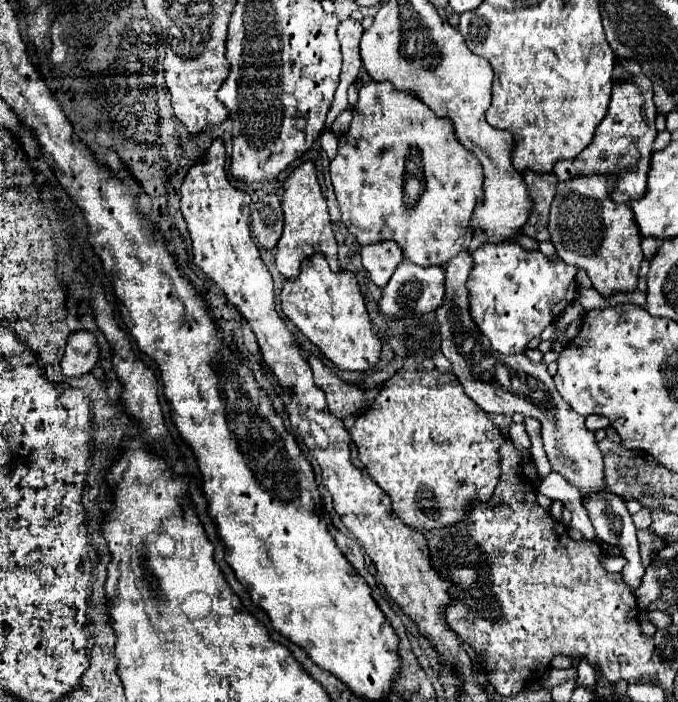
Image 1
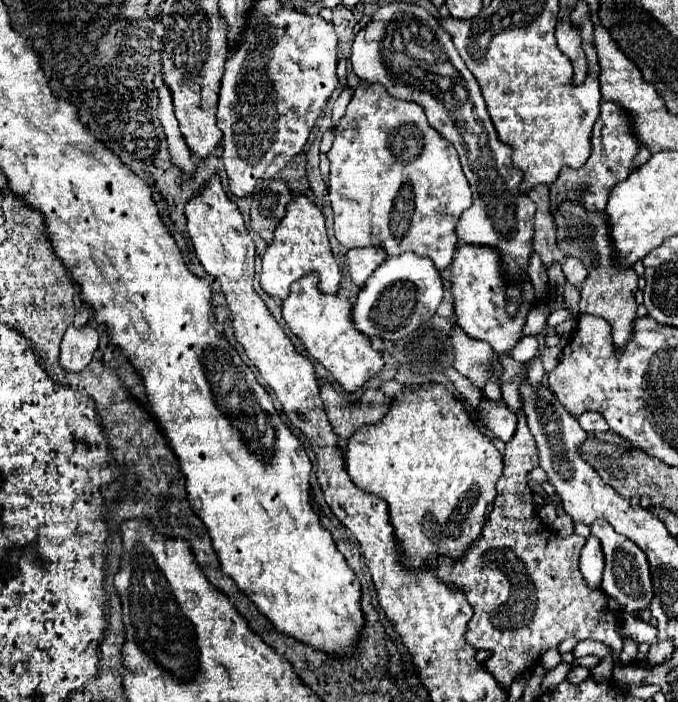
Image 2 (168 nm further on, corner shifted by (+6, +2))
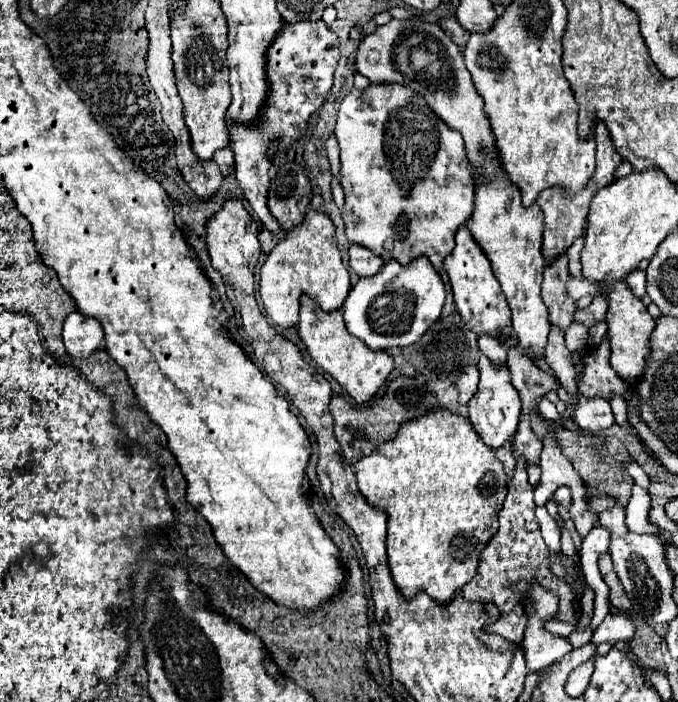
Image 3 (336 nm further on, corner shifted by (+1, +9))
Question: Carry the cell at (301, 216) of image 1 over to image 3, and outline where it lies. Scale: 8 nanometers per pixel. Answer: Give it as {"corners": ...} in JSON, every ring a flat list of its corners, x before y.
{"corners":[[310,210,300,226,288,232,284,240,268,254,268,260,260,272,260,298,274,324,292,328,298,324,300,296,308,296,324,312,340,310,350,292,348,270,342,264,340,250,336,248,332,220,316,210]]}

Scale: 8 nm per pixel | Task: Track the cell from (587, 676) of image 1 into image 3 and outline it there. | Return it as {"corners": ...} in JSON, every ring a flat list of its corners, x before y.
{"corners":[[608,614,598,628,594,628,592,642,598,646,602,642,622,644,634,636,634,622,628,614]]}

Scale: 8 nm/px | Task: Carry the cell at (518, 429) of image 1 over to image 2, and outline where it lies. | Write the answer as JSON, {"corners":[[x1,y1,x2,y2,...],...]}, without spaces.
{"corners":[[483,399,479,409,477,409,477,417,493,431,493,435,497,435,501,441,509,441,511,435,517,429,517,415,511,413,507,409,505,403,493,403,489,399]]}

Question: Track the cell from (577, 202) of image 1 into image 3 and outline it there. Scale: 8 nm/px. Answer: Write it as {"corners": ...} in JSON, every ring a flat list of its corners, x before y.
{"corners":[[614,282,612,286,602,284,602,292,604,296,610,300,610,308,606,314,606,322,608,322,608,342,610,342,610,366,612,370,628,384,634,386,638,384,640,376,646,370,648,364,648,356,650,356,650,334,656,328,656,320,648,314,646,306,642,304,640,298,636,298,626,282]]}

